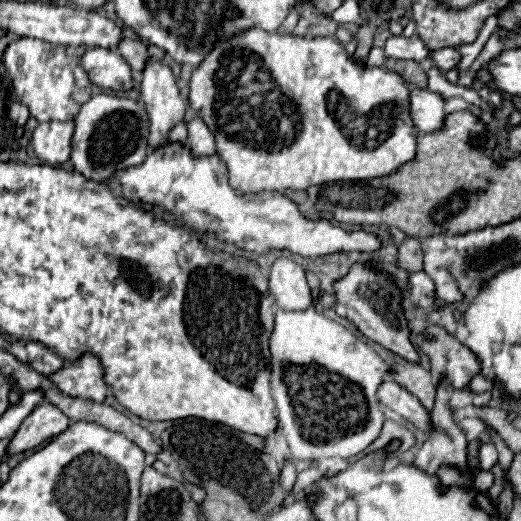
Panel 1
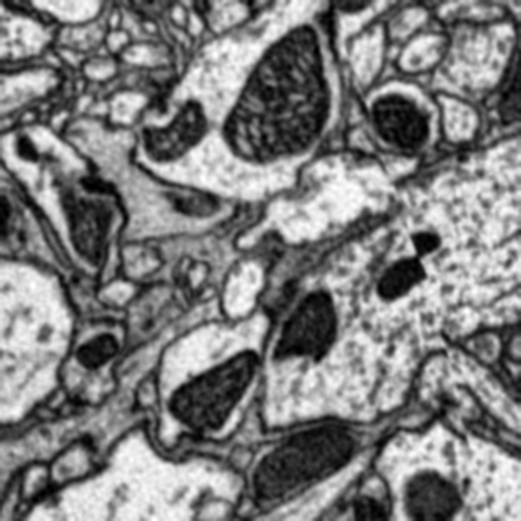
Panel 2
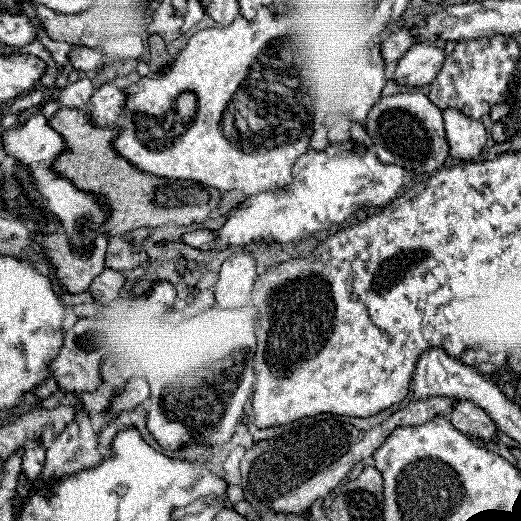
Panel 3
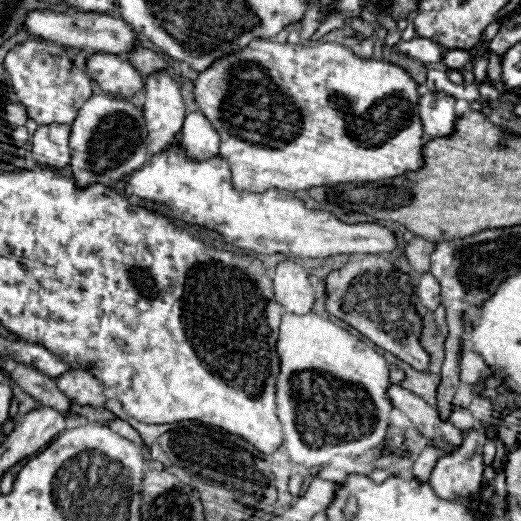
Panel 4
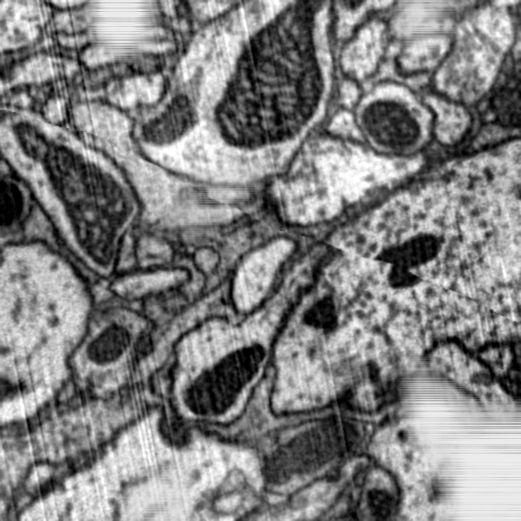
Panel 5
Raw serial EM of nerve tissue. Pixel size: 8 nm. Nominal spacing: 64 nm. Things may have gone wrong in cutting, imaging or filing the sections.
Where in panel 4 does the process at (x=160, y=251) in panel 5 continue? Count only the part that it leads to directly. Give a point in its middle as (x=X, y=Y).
(x=418, y=252)

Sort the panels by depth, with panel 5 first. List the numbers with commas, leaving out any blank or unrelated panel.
5, 2, 3, 1, 4

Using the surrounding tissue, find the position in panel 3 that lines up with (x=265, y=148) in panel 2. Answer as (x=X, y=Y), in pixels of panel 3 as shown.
(x=262, y=138)

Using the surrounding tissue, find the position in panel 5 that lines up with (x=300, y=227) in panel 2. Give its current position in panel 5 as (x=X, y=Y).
(x=288, y=214)

